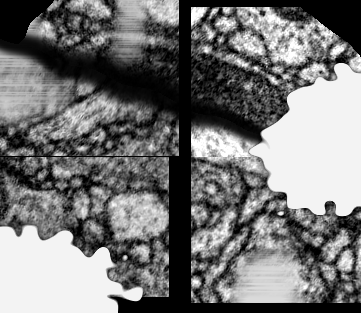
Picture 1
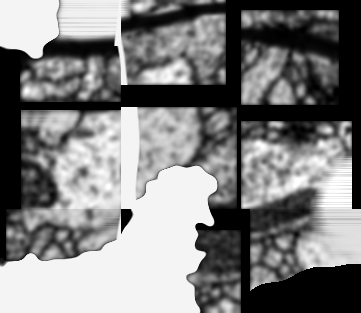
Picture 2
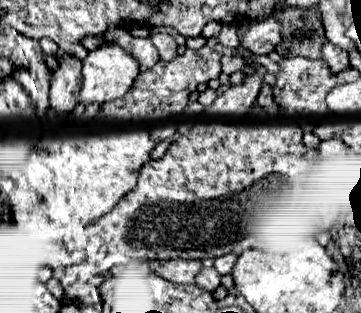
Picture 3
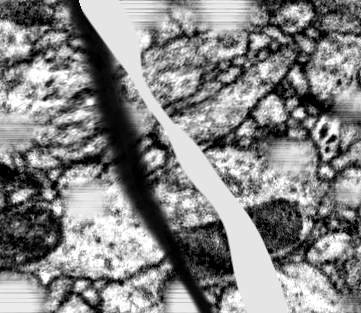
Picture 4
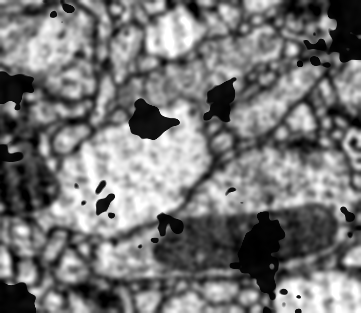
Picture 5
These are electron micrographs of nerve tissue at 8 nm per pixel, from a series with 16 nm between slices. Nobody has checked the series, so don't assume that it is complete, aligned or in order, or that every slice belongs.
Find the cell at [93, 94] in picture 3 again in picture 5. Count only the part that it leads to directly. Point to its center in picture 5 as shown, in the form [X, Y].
[175, 34]

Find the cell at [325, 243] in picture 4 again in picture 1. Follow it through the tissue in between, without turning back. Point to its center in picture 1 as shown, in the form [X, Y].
[91, 3]

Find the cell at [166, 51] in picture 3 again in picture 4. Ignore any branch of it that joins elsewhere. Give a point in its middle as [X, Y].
[186, 15]

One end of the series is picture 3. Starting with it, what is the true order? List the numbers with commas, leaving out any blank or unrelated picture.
3, 2, 4, 5, 1

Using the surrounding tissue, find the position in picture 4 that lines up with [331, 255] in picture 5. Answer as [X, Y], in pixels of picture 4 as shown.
[299, 250]

